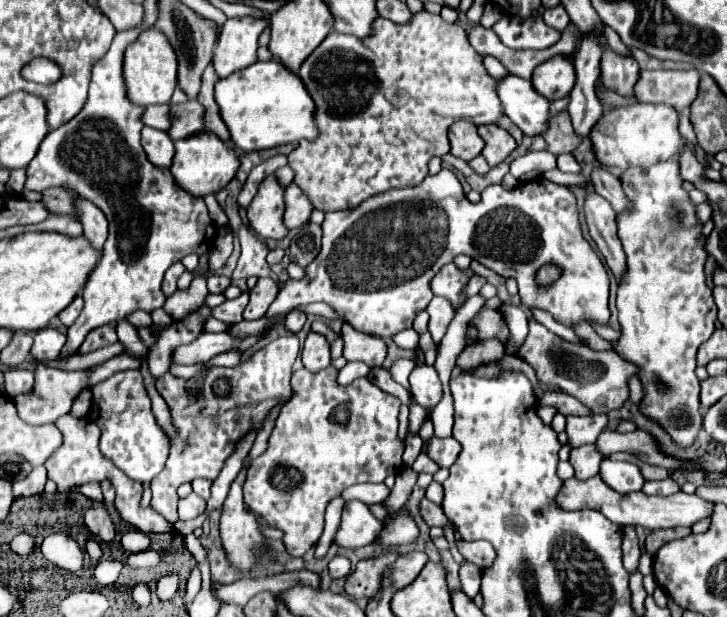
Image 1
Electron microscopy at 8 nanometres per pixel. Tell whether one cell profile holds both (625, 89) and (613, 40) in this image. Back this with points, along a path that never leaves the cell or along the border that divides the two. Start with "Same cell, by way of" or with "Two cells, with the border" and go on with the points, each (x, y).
Two cells, with the border (605, 44), (609, 44), (609, 46), (611, 46), (611, 48), (615, 52), (617, 52), (617, 54), (630, 55)

